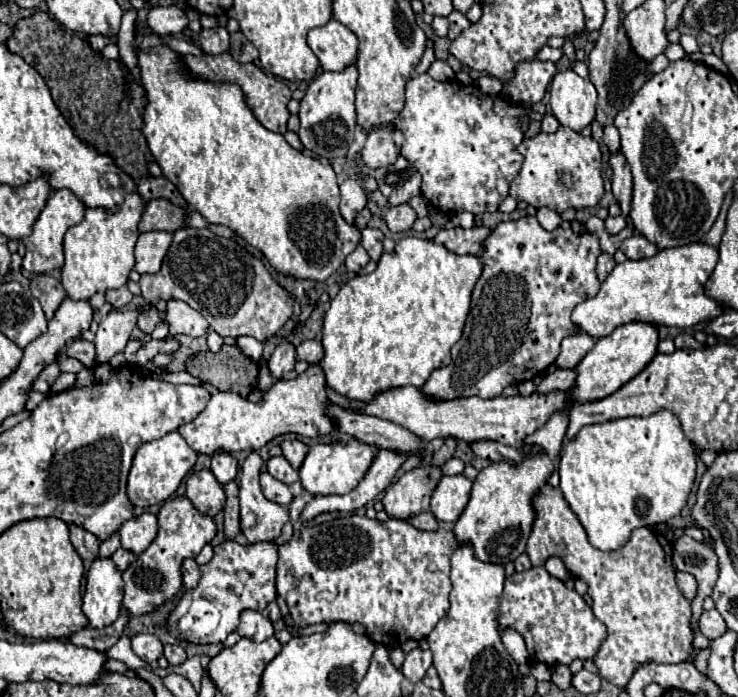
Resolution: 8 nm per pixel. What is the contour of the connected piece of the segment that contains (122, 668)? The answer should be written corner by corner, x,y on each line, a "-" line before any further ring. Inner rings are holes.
106,660
104,662
104,670
108,670
108,672
120,672
120,674
128,674
128,676
136,676
126,664
122,664
122,662
118,662
118,660

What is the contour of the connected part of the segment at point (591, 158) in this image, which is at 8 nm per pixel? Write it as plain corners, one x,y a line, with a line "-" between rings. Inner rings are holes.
560,126
556,134
540,132
534,138
524,138
516,148
524,156
520,174
510,184
510,196
524,200
536,208
548,206
556,212
568,208
590,208
596,206
604,194
602,184
602,154
594,138
584,138
566,126

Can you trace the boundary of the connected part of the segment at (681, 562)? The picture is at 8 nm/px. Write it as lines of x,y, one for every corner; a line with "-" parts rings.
680,536
674,542
672,554
674,568
680,572
688,572
698,580
698,596
692,602
694,618
702,614
702,600
712,594
712,586
716,584
716,554
712,550
712,540
696,542
690,536

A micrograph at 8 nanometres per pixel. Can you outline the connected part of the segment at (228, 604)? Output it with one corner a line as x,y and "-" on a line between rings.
226,540
214,548
214,558
200,566
204,578
200,578
196,590
186,590
180,604
168,620
168,630
174,638
194,644
222,644
230,632
238,628
242,610
264,610
276,600
276,562
278,546
274,542
240,546
234,540

